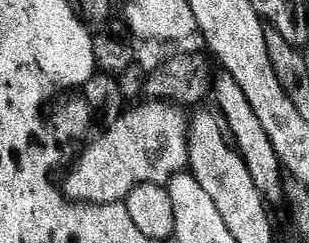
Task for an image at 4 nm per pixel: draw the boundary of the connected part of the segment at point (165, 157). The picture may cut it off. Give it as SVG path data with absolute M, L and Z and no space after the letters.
M145 100L137 105L141 104L134 110L126 109L102 138L94 137L82 149L86 150L63 185L63 193L70 202L117 204L139 184L167 184L188 167L190 119L186 111L171 102Z

